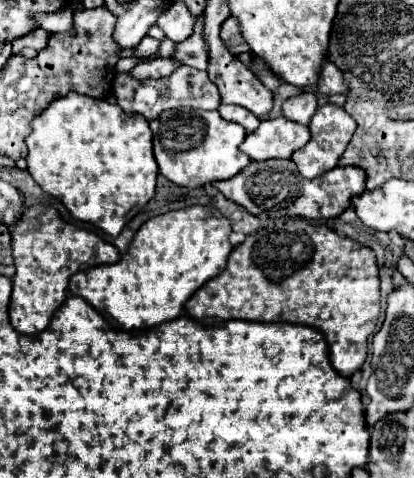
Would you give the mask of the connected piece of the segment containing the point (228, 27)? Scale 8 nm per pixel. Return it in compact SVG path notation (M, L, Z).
M230 16L224 24L222 24L222 32L220 32L220 38L224 42L224 46L238 46L242 44L242 34L240 34L240 26L238 26L238 20L234 16Z

